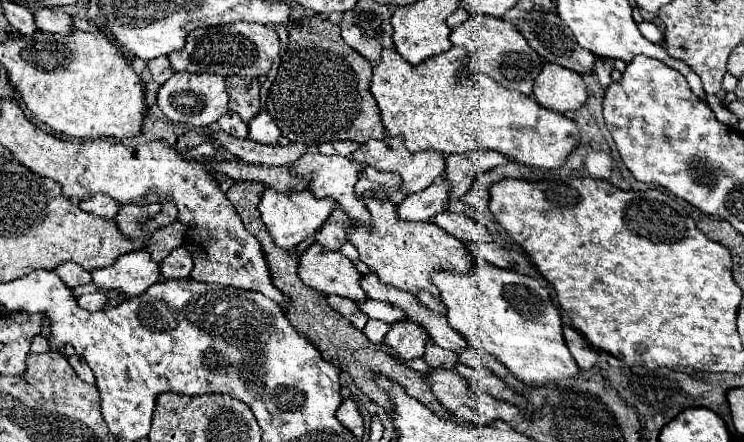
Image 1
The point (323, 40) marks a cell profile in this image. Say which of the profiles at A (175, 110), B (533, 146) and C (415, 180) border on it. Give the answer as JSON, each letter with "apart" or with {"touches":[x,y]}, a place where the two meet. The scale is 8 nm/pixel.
{"A":"apart","B":{"touches":[376,101]},"C":{"touches":[372,138]}}

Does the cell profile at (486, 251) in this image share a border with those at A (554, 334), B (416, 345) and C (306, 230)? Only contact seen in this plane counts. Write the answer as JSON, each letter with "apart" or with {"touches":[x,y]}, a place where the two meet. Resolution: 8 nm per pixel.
{"A":{"touches":[494,265]},"B":"apart","C":"apart"}

